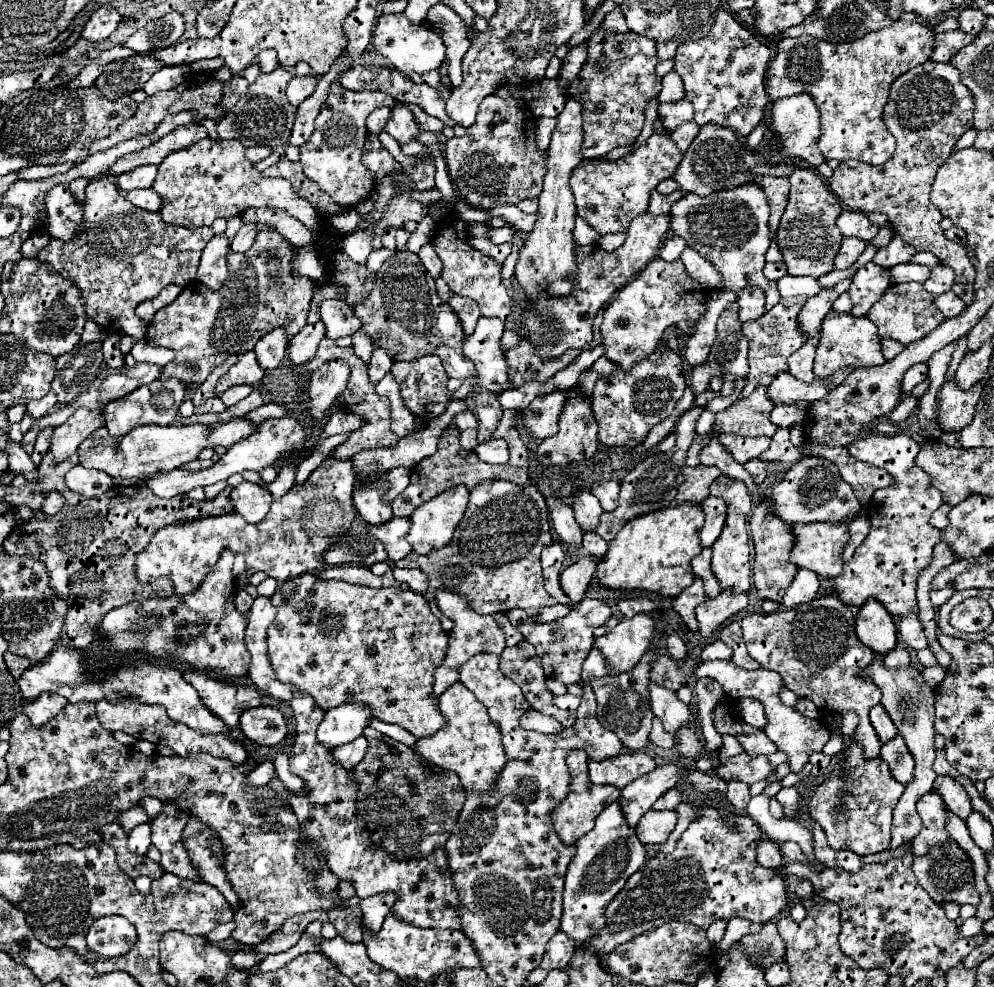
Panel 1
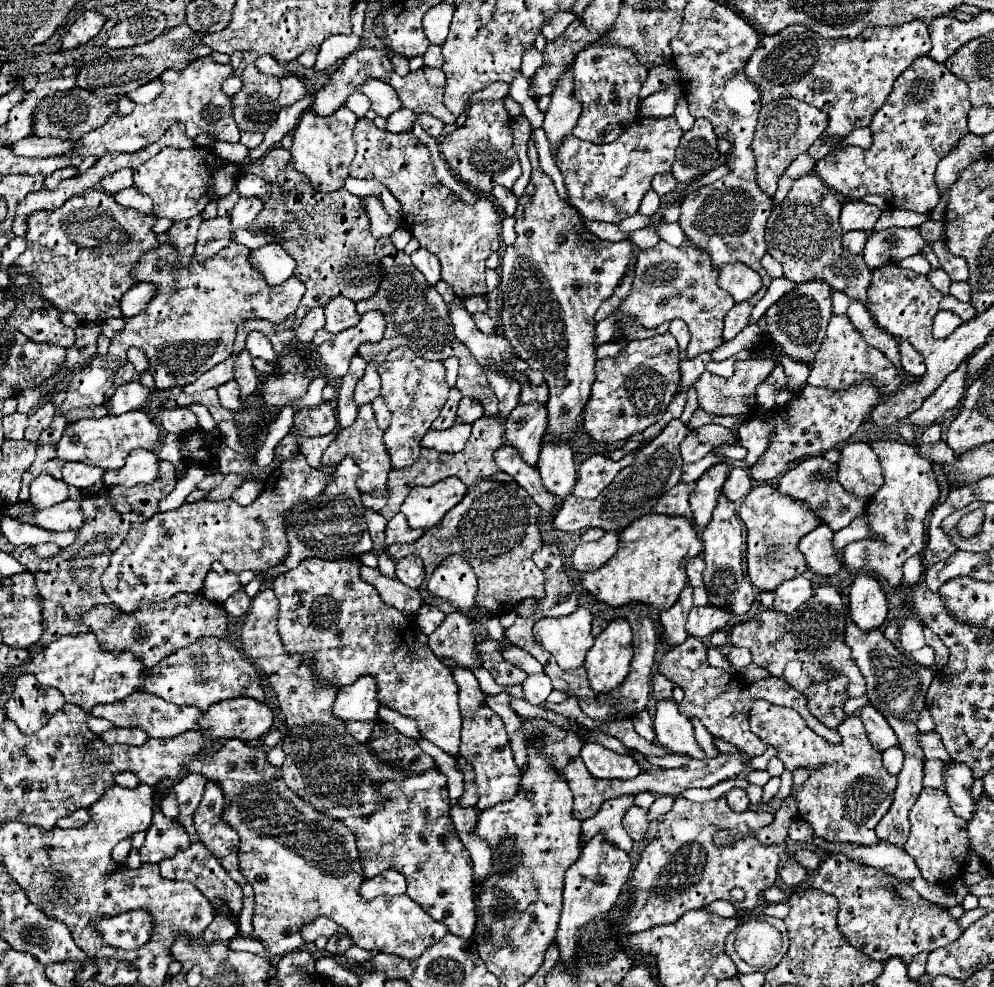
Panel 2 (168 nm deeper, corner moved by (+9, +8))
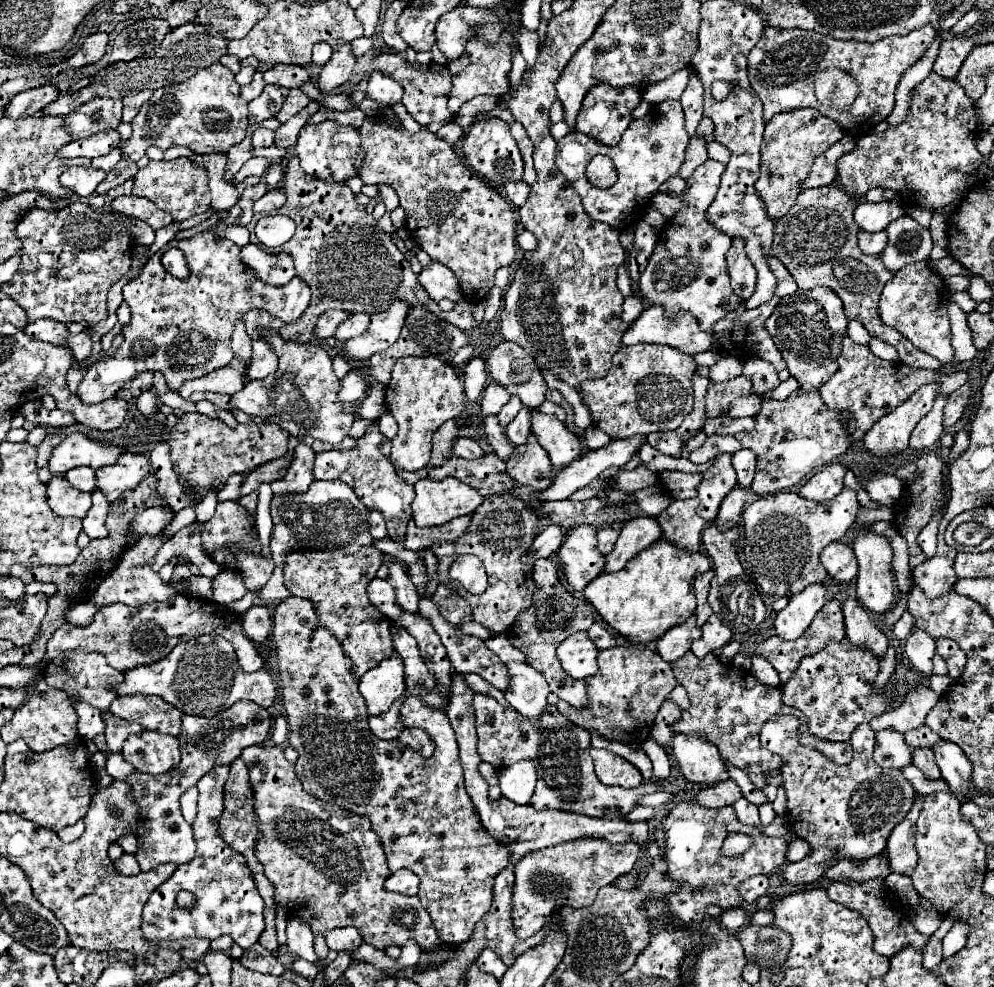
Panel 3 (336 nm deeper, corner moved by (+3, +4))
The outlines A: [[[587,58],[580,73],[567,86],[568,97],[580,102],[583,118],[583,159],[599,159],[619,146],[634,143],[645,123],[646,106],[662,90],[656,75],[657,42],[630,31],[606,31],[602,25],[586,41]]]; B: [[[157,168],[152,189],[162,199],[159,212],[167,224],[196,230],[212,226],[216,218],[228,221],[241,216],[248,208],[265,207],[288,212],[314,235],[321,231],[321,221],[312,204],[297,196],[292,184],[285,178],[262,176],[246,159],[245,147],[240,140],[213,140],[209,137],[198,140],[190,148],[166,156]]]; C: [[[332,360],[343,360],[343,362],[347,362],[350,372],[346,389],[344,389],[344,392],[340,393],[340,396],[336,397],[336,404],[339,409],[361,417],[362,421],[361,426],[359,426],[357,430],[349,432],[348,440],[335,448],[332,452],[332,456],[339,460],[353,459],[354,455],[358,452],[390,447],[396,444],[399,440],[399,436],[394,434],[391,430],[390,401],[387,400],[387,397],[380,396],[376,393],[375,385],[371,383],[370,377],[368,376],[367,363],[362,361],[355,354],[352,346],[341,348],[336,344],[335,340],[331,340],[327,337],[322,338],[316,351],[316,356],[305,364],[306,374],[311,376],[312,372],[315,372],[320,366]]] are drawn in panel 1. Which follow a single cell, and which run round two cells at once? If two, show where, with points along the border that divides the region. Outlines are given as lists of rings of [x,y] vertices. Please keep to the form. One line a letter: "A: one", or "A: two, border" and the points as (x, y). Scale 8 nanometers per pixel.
A: one
B: one
C: one

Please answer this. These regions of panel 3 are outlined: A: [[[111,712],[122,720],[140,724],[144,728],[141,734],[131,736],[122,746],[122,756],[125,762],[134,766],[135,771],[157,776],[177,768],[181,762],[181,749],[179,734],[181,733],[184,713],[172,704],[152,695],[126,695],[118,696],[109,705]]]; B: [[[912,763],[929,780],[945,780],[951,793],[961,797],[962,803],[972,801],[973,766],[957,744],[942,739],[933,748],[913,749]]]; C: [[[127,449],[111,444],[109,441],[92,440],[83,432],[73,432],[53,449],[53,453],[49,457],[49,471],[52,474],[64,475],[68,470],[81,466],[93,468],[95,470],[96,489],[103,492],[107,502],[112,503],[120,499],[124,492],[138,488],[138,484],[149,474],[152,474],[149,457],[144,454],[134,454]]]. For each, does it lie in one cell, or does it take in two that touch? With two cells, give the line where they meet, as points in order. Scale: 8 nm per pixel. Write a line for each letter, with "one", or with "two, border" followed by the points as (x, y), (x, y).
A: two, border (144, 730), (148, 729), (177, 737)
B: two, border (932, 748), (934, 761), (942, 778)
C: two, border (126, 451), (112, 465), (100, 467), (95, 471)

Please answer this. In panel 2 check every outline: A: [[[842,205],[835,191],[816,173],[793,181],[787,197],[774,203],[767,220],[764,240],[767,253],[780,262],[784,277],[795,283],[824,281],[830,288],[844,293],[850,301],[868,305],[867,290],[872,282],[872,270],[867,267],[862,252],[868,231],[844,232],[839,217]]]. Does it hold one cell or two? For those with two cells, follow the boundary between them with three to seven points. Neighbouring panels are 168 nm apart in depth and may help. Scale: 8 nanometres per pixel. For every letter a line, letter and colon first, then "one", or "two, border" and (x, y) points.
A: two, border (844, 232), (841, 237), (841, 243), (849, 251), (861, 254)

